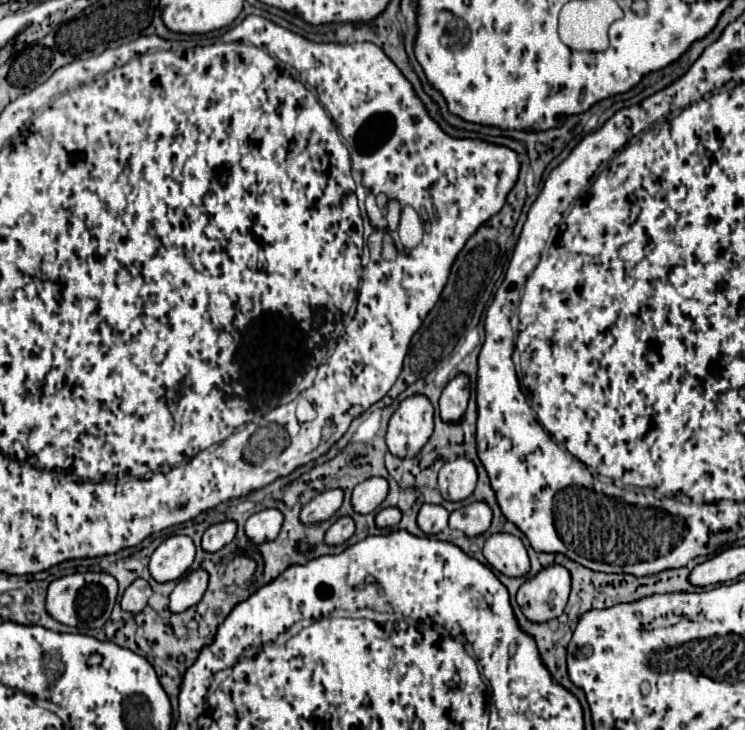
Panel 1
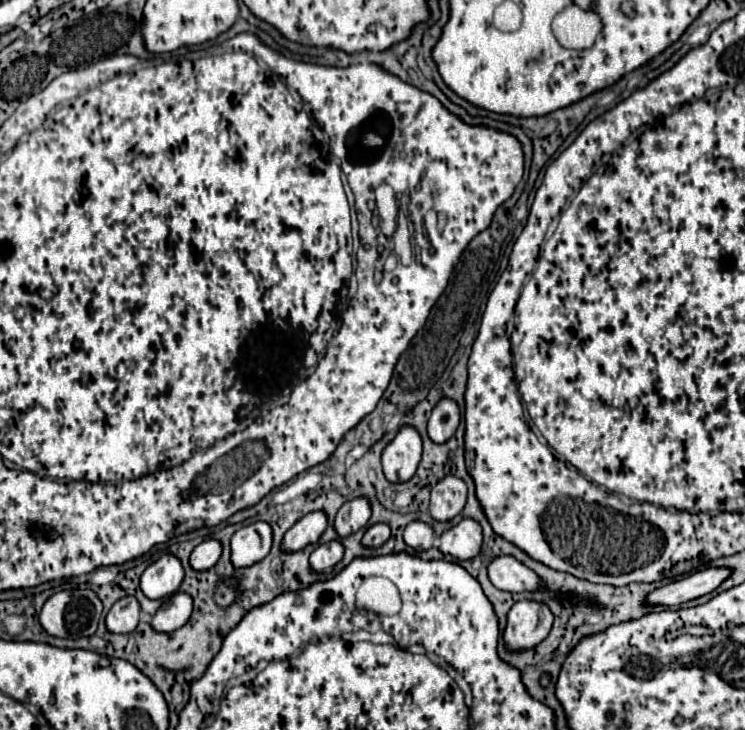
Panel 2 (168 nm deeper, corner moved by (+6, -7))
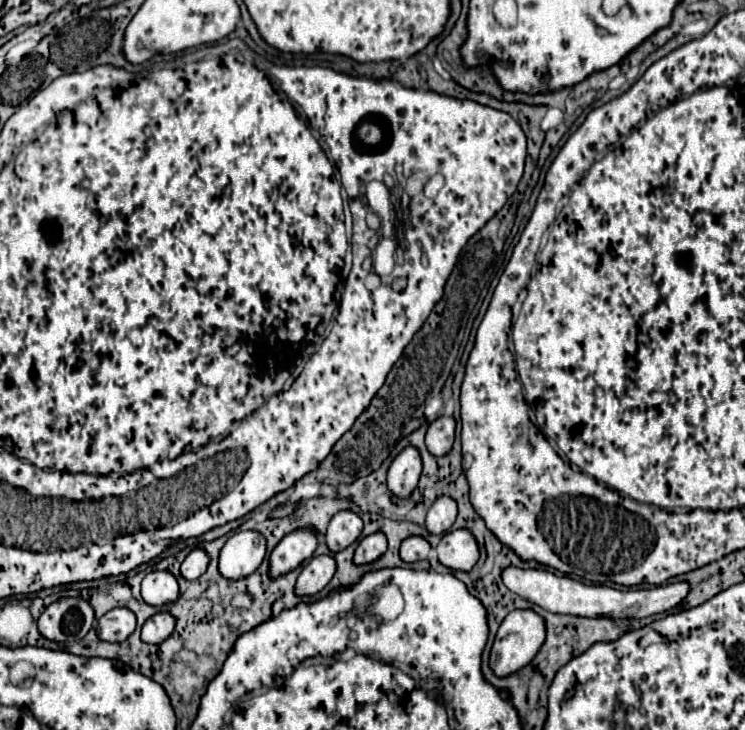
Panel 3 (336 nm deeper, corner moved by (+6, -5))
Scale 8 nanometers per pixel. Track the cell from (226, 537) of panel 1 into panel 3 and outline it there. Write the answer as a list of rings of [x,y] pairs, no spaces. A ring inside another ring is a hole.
[[[193,549],[187,557],[185,557],[185,561],[181,563],[181,575],[185,577],[185,579],[197,579],[197,577],[201,577],[203,573],[205,573],[205,567],[209,565],[209,557],[207,557],[207,553],[203,551],[203,549]]]

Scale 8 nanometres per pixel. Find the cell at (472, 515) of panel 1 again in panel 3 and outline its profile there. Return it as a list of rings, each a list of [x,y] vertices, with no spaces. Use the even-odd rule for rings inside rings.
[[[449,531],[441,537],[439,545],[435,547],[439,555],[439,563],[449,569],[471,571],[479,559],[479,547],[469,531]]]

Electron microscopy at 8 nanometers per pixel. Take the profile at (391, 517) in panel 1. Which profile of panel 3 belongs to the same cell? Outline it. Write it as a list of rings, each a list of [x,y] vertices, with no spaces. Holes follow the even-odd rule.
[[[379,531],[379,533],[373,533],[373,535],[365,537],[365,539],[357,545],[353,563],[355,563],[355,565],[367,565],[367,563],[379,559],[385,551],[387,551],[387,539],[385,539],[385,535],[383,535],[381,531]]]

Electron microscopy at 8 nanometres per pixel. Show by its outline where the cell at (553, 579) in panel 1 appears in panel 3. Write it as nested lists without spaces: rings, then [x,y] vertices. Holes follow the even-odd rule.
[[[511,611],[497,635],[495,635],[495,643],[491,647],[491,655],[489,655],[489,667],[493,669],[493,673],[497,677],[509,677],[519,673],[525,665],[531,663],[531,659],[537,655],[537,651],[541,649],[545,641],[545,621],[535,613],[535,611]]]

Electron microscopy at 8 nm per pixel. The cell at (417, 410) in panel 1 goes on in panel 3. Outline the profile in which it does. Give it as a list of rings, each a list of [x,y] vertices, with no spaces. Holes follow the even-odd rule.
[[[405,447],[389,467],[387,487],[395,497],[407,499],[417,487],[419,477],[421,477],[421,457],[415,447]]]

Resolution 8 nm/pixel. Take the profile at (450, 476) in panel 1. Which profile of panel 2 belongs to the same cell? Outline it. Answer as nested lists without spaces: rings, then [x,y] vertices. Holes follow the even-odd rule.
[[[447,475],[431,489],[429,513],[437,521],[451,521],[461,513],[467,499],[467,485],[453,475]]]

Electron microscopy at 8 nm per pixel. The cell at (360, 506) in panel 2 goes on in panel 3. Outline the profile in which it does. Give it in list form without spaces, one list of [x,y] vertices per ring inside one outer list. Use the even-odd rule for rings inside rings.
[[[339,511],[325,533],[325,543],[329,547],[331,553],[339,553],[345,547],[349,547],[351,543],[355,543],[355,539],[361,535],[363,529],[363,521],[351,513],[351,511]]]

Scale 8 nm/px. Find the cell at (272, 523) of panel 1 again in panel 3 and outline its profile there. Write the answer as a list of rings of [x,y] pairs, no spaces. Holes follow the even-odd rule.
[[[241,531],[227,539],[219,553],[219,573],[225,579],[249,577],[265,559],[265,537],[257,531]]]

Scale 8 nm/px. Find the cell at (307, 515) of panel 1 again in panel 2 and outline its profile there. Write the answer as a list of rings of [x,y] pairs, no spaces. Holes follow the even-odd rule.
[[[313,511],[301,517],[283,537],[283,549],[303,549],[309,543],[317,543],[327,527],[327,515],[323,511]]]

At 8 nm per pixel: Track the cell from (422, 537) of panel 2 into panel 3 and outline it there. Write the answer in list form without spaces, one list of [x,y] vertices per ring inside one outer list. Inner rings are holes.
[[[409,537],[401,543],[401,549],[399,549],[399,557],[405,561],[405,563],[415,563],[415,561],[421,561],[421,559],[427,559],[431,551],[431,545],[421,539],[421,537]]]

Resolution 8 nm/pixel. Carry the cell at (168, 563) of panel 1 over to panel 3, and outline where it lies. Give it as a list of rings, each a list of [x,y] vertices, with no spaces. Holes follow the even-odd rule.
[[[151,571],[141,583],[141,597],[155,607],[175,603],[179,597],[177,579],[169,571]]]

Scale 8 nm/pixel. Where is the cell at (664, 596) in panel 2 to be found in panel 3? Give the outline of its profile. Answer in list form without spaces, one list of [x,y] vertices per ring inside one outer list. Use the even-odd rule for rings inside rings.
[[[507,567],[503,571],[503,583],[507,585],[509,591],[519,595],[521,599],[527,599],[551,613],[577,617],[609,617],[609,619],[643,619],[655,613],[663,613],[677,607],[689,593],[687,583],[669,583],[651,589],[619,591],[605,585],[585,585],[571,577],[559,577],[555,573],[541,569],[517,569],[517,567]]]

